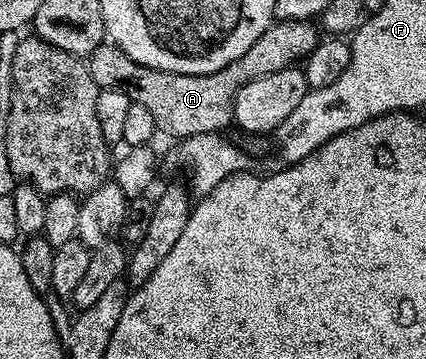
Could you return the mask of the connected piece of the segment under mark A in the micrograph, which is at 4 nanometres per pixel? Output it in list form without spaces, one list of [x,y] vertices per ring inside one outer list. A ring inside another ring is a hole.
[[[279,20],[249,48],[237,56],[233,64],[225,64],[217,72],[208,74],[174,74],[172,70],[154,70],[129,60],[114,44],[104,44],[89,56],[93,80],[104,90],[124,90],[132,102],[142,104],[153,115],[155,129],[160,135],[168,134],[174,140],[187,139],[198,133],[220,133],[232,125],[235,117],[235,97],[249,80],[270,76],[281,68],[302,63],[317,48],[321,30],[311,20]],[[316,26],[316,27],[315,27]]]

